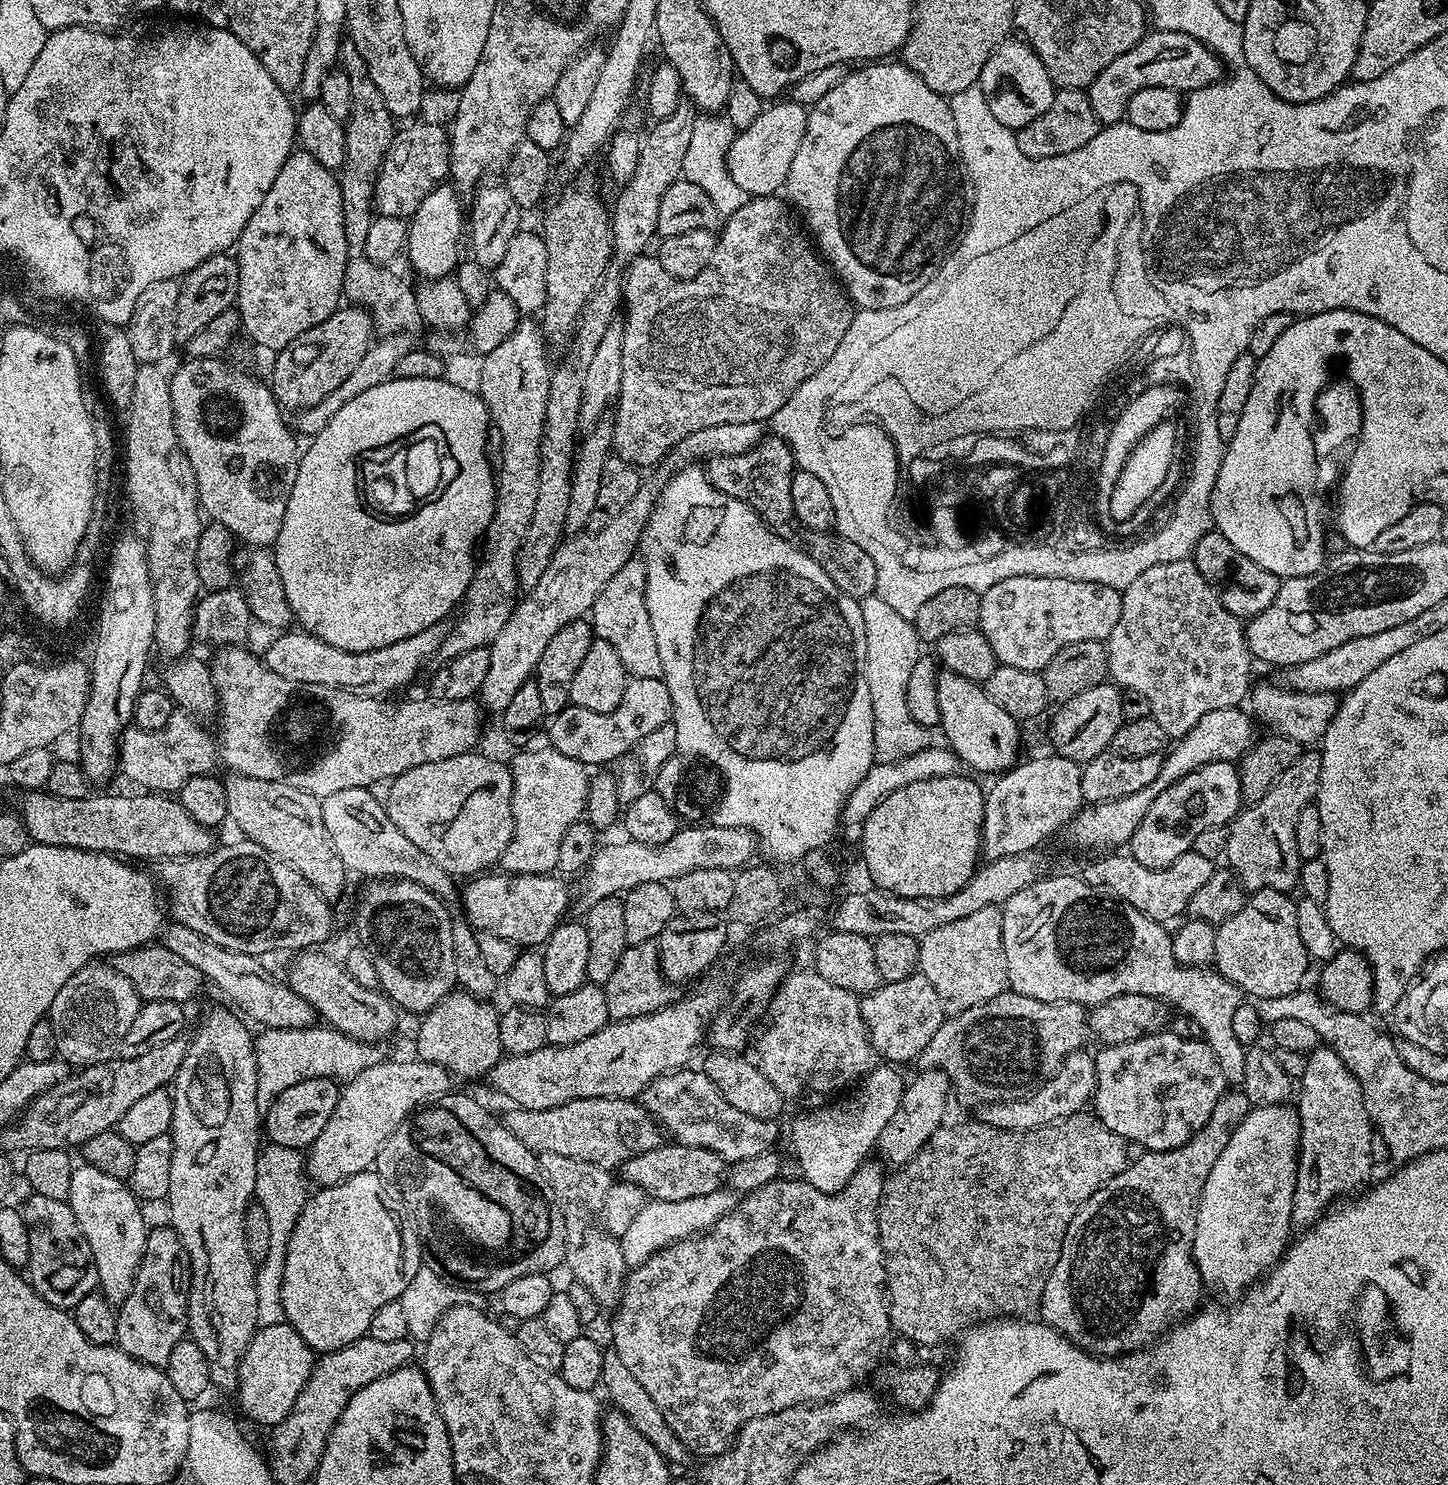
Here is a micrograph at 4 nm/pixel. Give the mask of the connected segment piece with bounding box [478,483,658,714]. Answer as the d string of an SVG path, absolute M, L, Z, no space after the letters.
M645 483L638 494L630 498L622 514L610 518L602 530L569 535L556 547L554 558L550 558L550 566L546 566L546 574L538 578L538 586L527 589L525 596L528 597L525 600L523 597L517 603L506 626L502 626L499 634L492 639L490 670L486 670L486 680L482 682L478 693L483 707L489 713L500 714L506 706L510 706L510 698L514 698L518 686L533 679L538 658L542 658L542 650L546 650L550 638L554 638L562 626L587 617L602 586L606 586L606 582L610 582L610 578L622 570L627 560L637 555L642 530L648 525L657 495L657 485Z

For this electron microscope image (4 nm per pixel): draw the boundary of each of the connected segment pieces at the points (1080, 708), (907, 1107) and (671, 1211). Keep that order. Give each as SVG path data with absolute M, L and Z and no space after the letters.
M1105 682L1090 690L1082 690L1082 694L1074 694L1074 698L1063 701L1060 708L1052 716L1052 725L1048 728L1048 736L1052 739L1051 751L1062 758L1070 758L1083 762L1098 754L1109 751L1114 734L1124 725L1121 689L1115 683Z
M924 1070L919 1074L921 1076L917 1080L907 1081L901 1105L880 1136L878 1152L881 1152L892 1166L905 1164L914 1154L920 1152L945 1123L944 1111L948 1108L948 1092L950 1096L948 1075L935 1070Z
M731 1190L702 1194L702 1198L686 1198L683 1202L649 1199L644 1208L638 1210L634 1222L630 1222L626 1234L622 1234L618 1238L622 1246L622 1258L628 1263L629 1269L637 1268L655 1252L668 1247L669 1244L677 1244L680 1240L686 1240L697 1234L707 1232L723 1216L728 1215L737 1203L737 1193Z

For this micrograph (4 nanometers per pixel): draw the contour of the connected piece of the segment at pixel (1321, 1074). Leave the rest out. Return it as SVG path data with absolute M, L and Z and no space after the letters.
M1317 1046L1307 1053L1306 1059L1300 1080L1298 1076L1300 1157L1296 1159L1296 1185L1292 1199L1292 1223L1296 1226L1315 1224L1337 1201L1357 1191L1355 1188L1372 1172L1372 1140L1374 1144L1372 1119L1364 1105L1362 1086L1358 1086L1358 1078L1350 1074L1342 1058L1338 1058L1332 1048Z

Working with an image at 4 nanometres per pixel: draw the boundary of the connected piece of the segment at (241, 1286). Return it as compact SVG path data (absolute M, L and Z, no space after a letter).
M231 1007L228 1008L212 1008L205 1014L204 1021L196 1028L196 1033L191 1033L186 1058L182 1058L182 1066L170 1085L172 1097L170 1135L174 1146L174 1158L170 1158L170 1190L166 1197L166 1205L168 1204L168 1216L172 1219L169 1220L170 1226L178 1234L188 1255L188 1266L192 1269L192 1286L188 1289L187 1335L198 1346L198 1350L206 1354L206 1366L210 1366L212 1384L215 1387L235 1389L240 1378L240 1361L244 1359L246 1350L257 1330L257 1291L255 1290L257 1264L250 1258L250 1250L246 1250L244 1219L249 1204L254 1200L256 1157L262 1149L262 1111L256 1101L258 1074L256 1073L254 1036L253 1033L248 1033L249 1025Z

